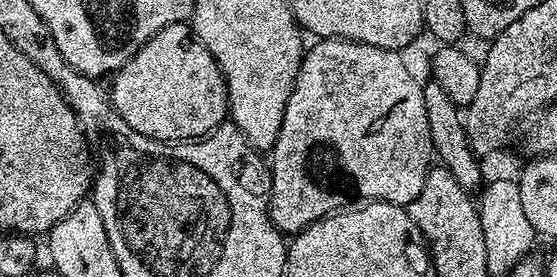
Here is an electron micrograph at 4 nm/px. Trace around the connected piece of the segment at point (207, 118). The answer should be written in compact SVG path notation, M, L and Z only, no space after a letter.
M174 23L158 31L126 66L114 72L114 79L115 84L110 84L109 87L109 98L119 116L130 127L137 129L137 133L150 139L159 139L162 143L204 138L229 115L227 83L223 80L223 70L187 23Z

